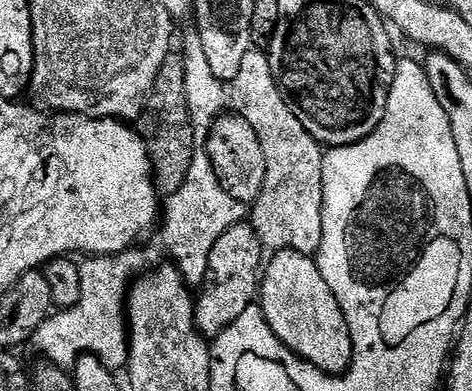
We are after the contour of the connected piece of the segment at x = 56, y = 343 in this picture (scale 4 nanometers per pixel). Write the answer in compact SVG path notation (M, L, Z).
M132 248L123 251L118 256L91 256L80 265L81 272L81 298L73 308L59 310L52 313L37 328L33 339L33 346L40 350L42 357L46 361L57 364L64 368L74 367L75 361L82 354L95 354L112 372L119 372L127 364L127 320L125 317L125 303L127 301L127 291L133 279L140 273L139 270L146 264L147 258L143 254L138 254L138 249Z

